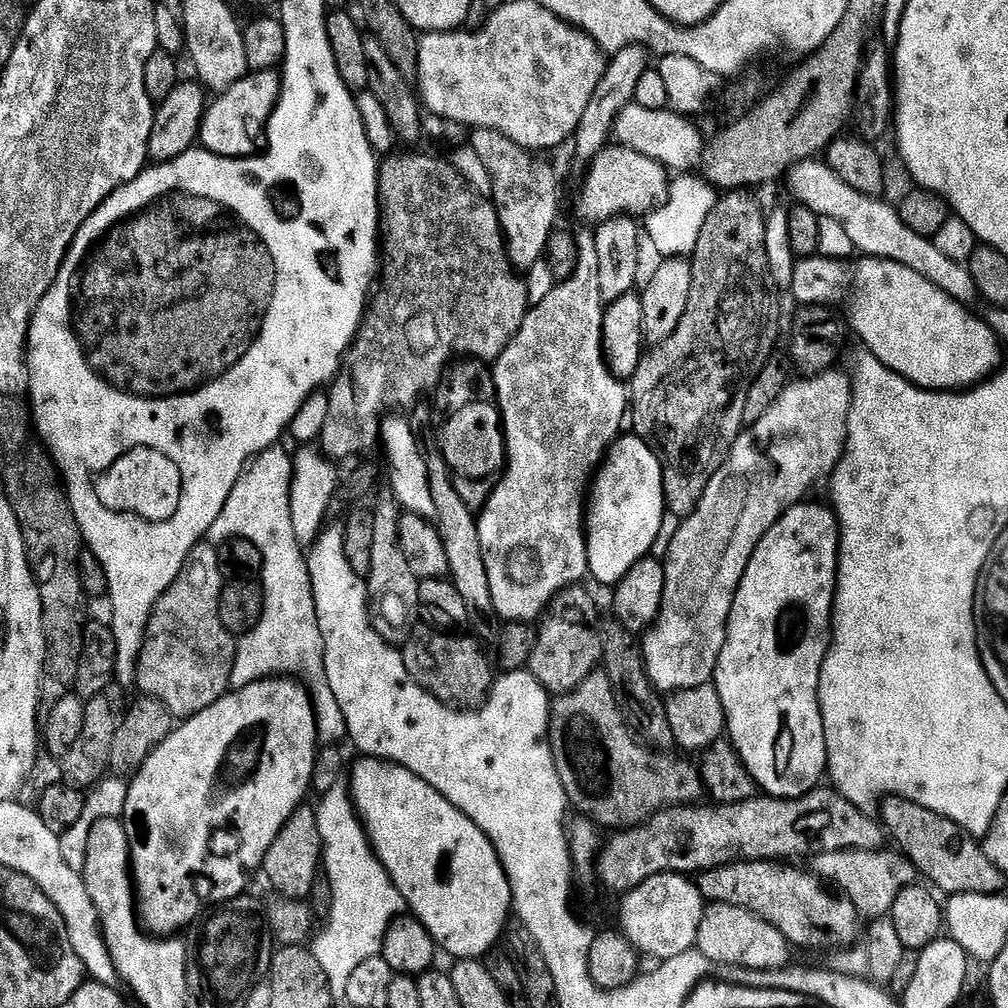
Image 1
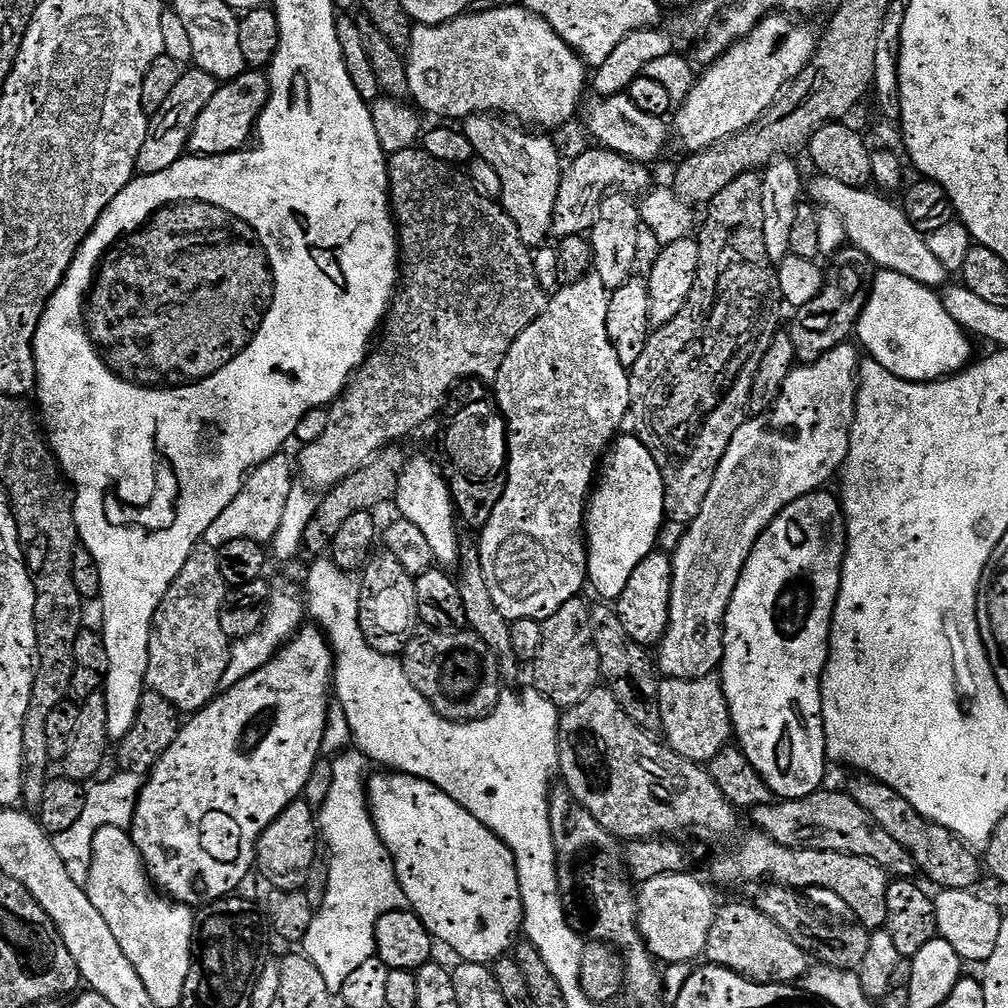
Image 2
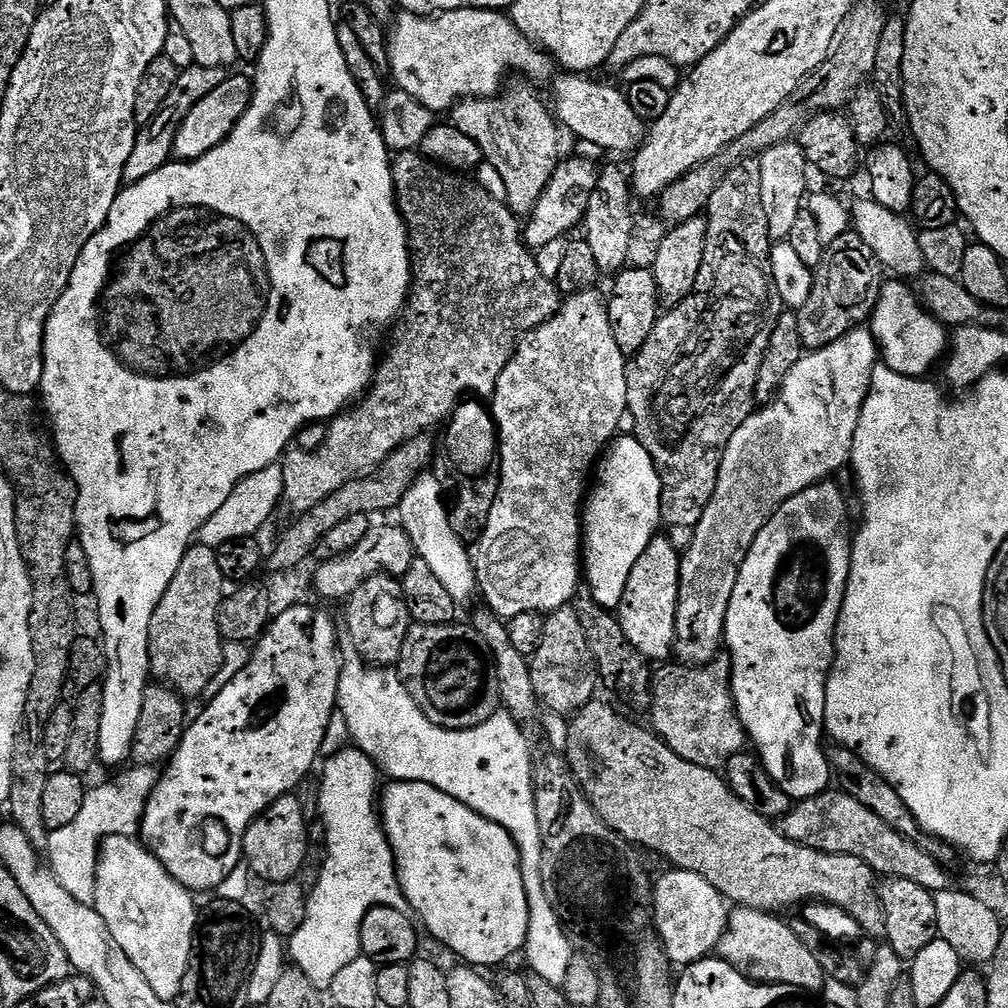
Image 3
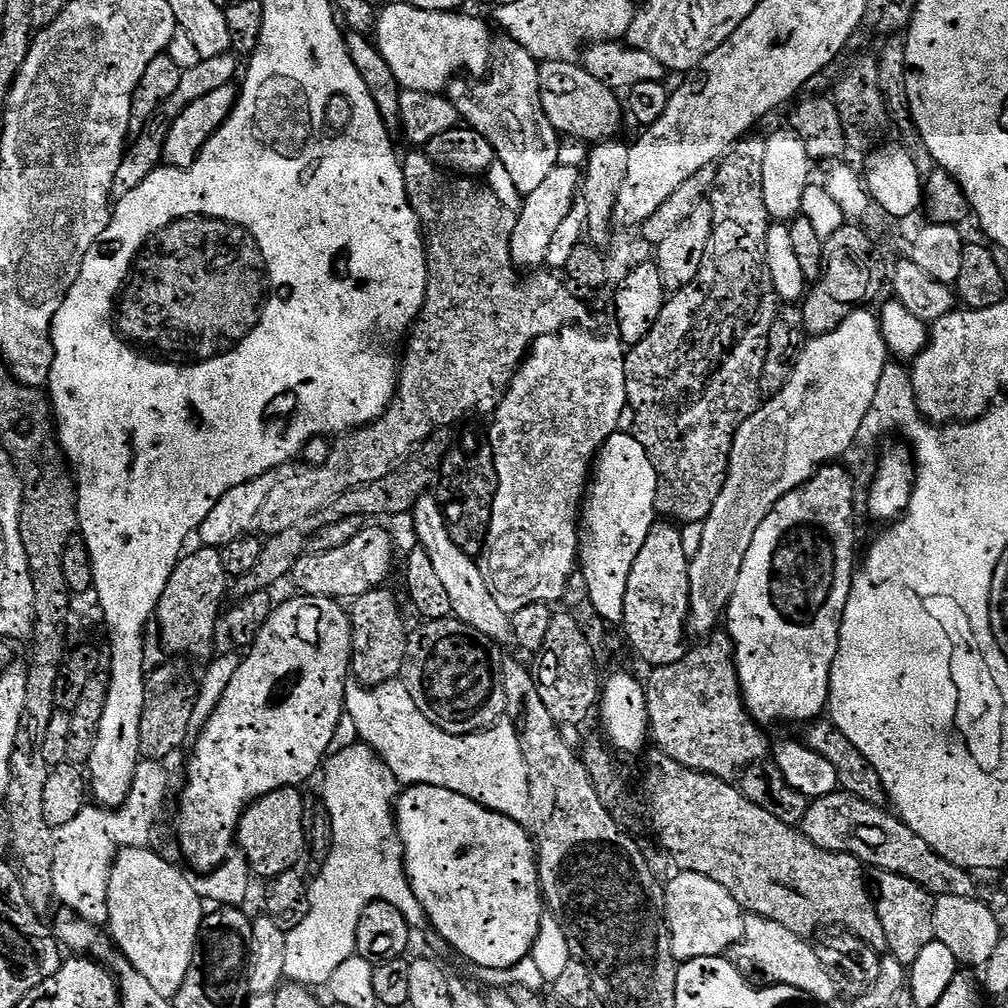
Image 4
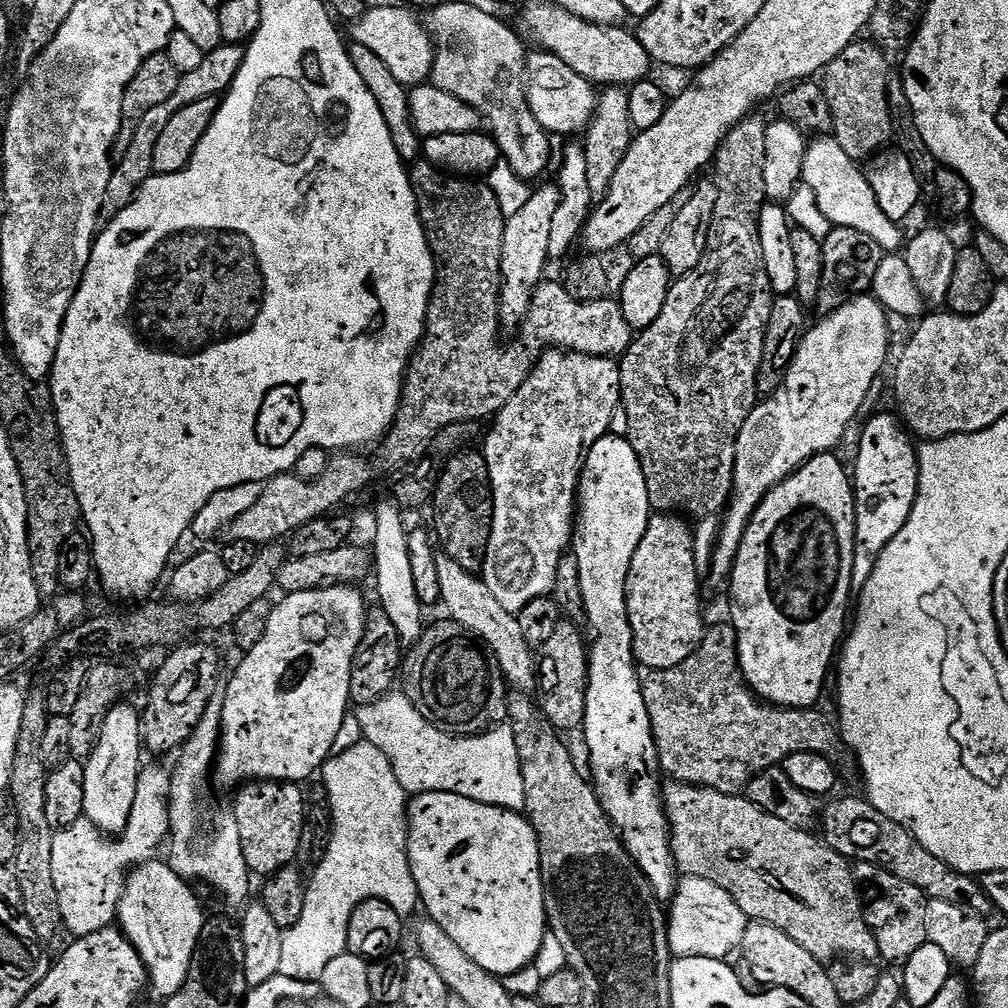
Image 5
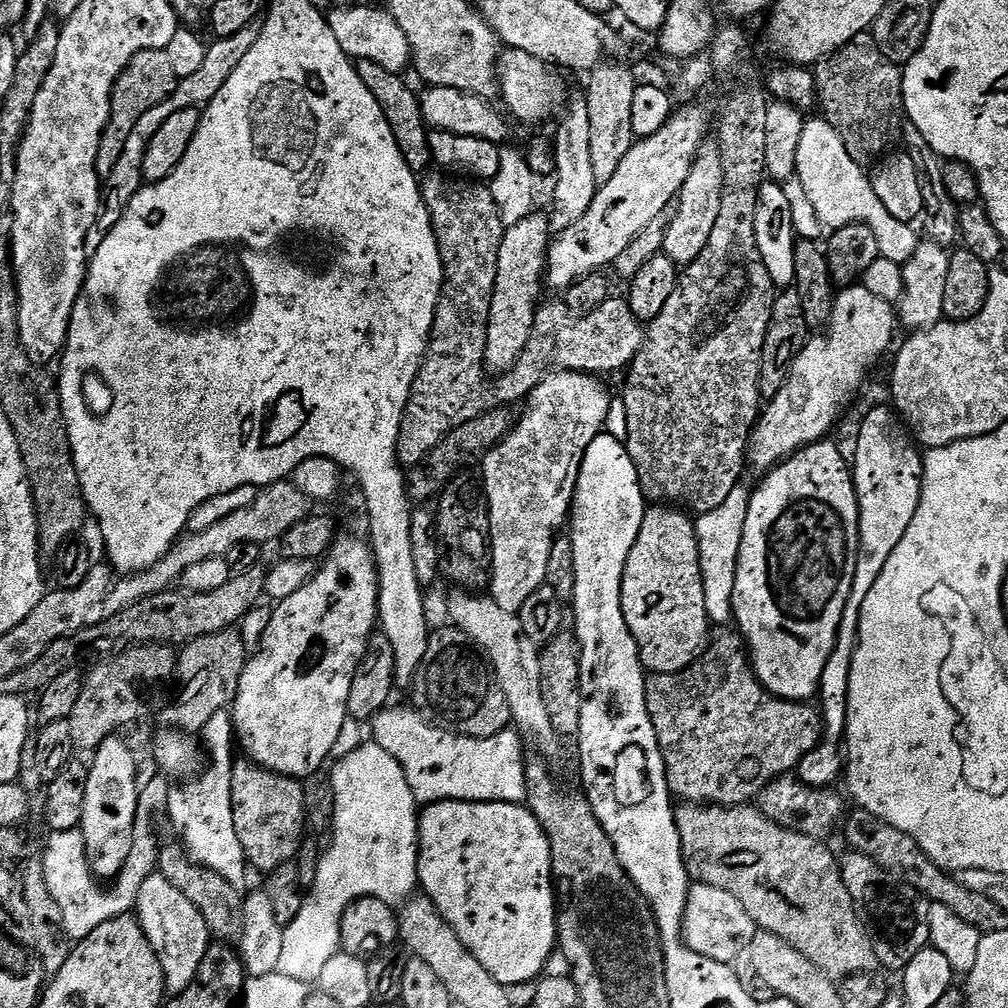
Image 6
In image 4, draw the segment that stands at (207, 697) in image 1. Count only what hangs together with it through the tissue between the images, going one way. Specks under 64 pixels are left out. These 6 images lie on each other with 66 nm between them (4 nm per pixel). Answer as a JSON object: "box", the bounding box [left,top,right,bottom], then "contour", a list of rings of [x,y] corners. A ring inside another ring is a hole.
{"box":[154,546,230,661],"contour":[[[200,546],[197,549],[197,552],[189,551],[177,560],[174,574],[170,574],[166,590],[162,590],[154,620],[157,625],[160,623],[160,640],[166,651],[176,655],[173,657],[189,656],[192,660],[207,661],[213,655],[216,628],[218,632],[218,621],[222,616],[220,603],[224,600],[224,592],[226,596],[229,591],[230,577],[222,566],[219,548]]]}

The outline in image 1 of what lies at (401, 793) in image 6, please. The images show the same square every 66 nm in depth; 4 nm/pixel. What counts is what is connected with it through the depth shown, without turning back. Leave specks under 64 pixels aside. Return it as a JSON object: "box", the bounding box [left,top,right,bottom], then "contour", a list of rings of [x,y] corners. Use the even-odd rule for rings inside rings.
{"box":[310,782,406,998],"contour":[[[341,782],[331,786],[318,801],[320,804],[315,805],[315,810],[318,834],[324,843],[322,868],[328,873],[333,886],[333,908],[326,917],[328,925],[321,932],[319,929],[318,935],[311,941],[310,950],[318,958],[318,966],[326,970],[333,997],[343,998],[350,974],[354,974],[366,958],[381,955],[386,930],[405,911],[406,905],[390,874],[376,857],[352,803],[349,785]]]}

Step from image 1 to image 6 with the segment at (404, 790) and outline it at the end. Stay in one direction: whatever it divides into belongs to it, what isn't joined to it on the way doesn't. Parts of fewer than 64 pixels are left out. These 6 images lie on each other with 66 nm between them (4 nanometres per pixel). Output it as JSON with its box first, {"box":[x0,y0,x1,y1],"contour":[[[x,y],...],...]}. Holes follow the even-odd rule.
{"box":[419,800,557,986],"contour":[[[440,800],[437,804],[427,805],[419,813],[420,817],[420,882],[419,887],[423,895],[429,896],[434,906],[450,922],[454,934],[458,934],[460,941],[486,966],[486,970],[500,984],[513,986],[512,984],[524,984],[535,981],[543,973],[546,962],[553,952],[557,951],[556,939],[556,889],[552,875],[552,855],[550,854],[550,842],[534,814],[523,803],[502,804],[499,802],[473,802],[470,800]]]}

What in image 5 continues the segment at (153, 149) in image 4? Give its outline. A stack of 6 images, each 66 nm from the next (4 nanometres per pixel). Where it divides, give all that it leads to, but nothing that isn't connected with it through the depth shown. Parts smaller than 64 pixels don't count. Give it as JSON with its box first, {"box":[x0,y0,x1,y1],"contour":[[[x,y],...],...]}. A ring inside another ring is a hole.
{"box":[102,43,245,218],"contour":[[[226,43],[215,48],[213,52],[206,52],[202,58],[202,63],[195,70],[181,75],[174,94],[170,94],[170,98],[166,98],[166,102],[154,106],[154,110],[149,110],[142,117],[142,122],[138,122],[138,126],[134,129],[134,138],[130,138],[130,146],[126,146],[126,154],[118,157],[110,174],[110,182],[106,185],[102,209],[105,217],[111,218],[118,215],[132,201],[132,197],[136,195],[139,188],[154,175],[152,171],[154,146],[158,143],[162,130],[166,130],[166,122],[170,122],[170,118],[174,118],[174,114],[178,114],[178,110],[190,106],[190,102],[198,102],[202,98],[210,98],[211,96],[219,97],[227,92],[228,87],[232,85],[232,79],[236,77],[237,70],[242,66],[244,53],[245,49],[241,45]]]}

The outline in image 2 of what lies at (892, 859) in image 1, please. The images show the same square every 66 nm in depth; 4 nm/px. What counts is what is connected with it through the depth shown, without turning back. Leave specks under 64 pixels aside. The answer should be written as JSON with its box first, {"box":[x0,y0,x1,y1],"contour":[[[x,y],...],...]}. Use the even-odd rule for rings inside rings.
{"box":[712,830,890,930],"contour":[[[751,830],[745,836],[740,836],[736,840],[736,845],[729,852],[724,852],[721,856],[716,856],[712,860],[712,876],[720,884],[732,888],[735,884],[756,884],[761,882],[771,882],[783,884],[785,888],[825,888],[828,892],[833,892],[850,911],[853,912],[855,923],[862,925],[869,930],[880,930],[887,925],[888,911],[886,910],[886,894],[890,877],[882,866],[870,862],[866,858],[857,856],[847,856],[841,852],[823,852],[822,850],[806,850],[805,848],[787,848],[759,830]]]}

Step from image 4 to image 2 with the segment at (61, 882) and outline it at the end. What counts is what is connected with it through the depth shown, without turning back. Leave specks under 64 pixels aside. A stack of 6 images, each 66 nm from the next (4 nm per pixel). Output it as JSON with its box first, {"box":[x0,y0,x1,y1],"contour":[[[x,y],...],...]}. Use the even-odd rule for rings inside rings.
{"box":[54,770,142,885],"contour":[[[116,770],[109,780],[100,778],[95,781],[86,791],[86,807],[70,830],[62,830],[55,833],[54,843],[58,850],[58,858],[62,858],[70,878],[80,885],[87,885],[90,878],[90,862],[92,861],[92,847],[94,846],[94,834],[102,830],[102,826],[118,826],[119,828],[131,829],[132,819],[136,803],[140,797],[142,778],[133,772]]]}

